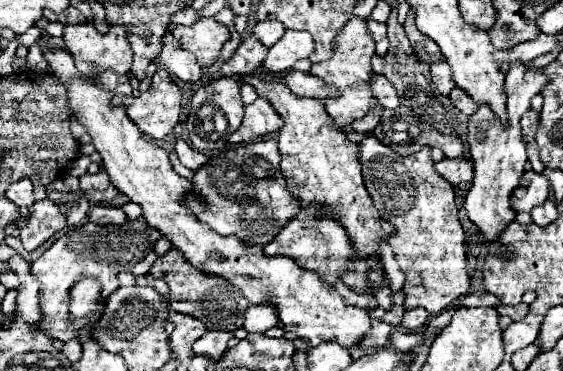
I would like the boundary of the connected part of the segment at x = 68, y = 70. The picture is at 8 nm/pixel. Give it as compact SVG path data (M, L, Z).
M41 35L37 45L43 49L43 57L51 73L61 81L61 85L65 85L69 115L77 119L91 135L111 183L131 201L141 205L145 221L163 233L173 247L183 251L189 263L193 263L197 269L201 267L205 273L225 277L229 283L241 289L249 303L273 303L279 313L277 325L283 331L295 333L311 347L317 347L323 341L335 341L345 349L359 347L361 337L365 337L365 333L371 329L365 309L345 305L343 297L331 289L327 281L321 281L321 277L317 277L313 271L301 269L291 257L269 257L263 253L261 245L247 247L237 237L223 237L207 223L199 221L197 215L183 203L191 183L173 171L167 151L141 135L141 129L129 121L121 105L111 105L115 93L109 93L109 89L101 89L101 85L97 85L97 65L93 65L91 75L81 75L77 73L75 61L67 49L49 45L49 35Z

